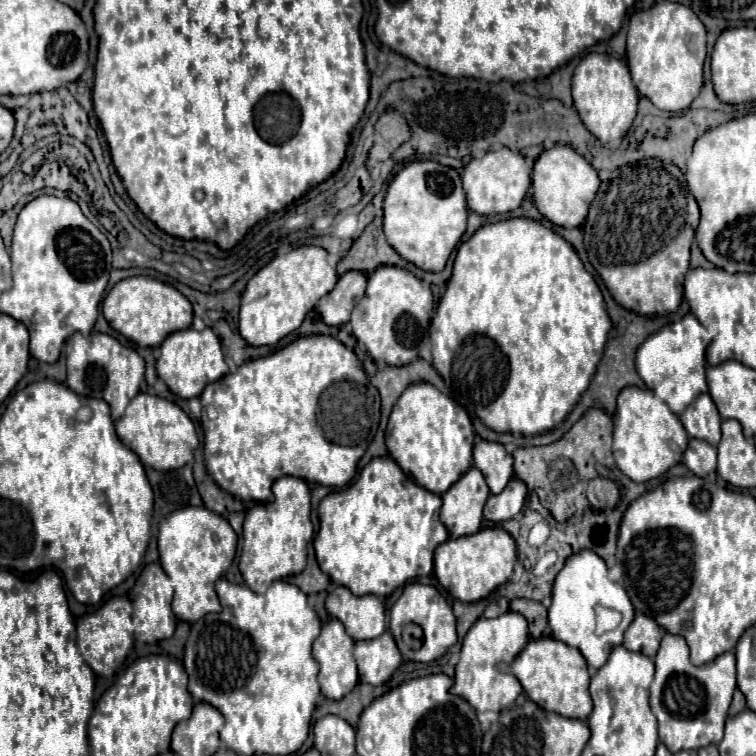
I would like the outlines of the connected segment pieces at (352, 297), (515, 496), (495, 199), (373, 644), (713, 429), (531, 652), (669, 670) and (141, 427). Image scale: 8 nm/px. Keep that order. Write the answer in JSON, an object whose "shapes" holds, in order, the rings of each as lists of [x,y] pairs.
{"shapes":[[[[352,270],[340,276],[336,288],[328,296],[324,296],[324,300],[320,300],[320,304],[316,306],[322,320],[328,326],[346,324],[350,320],[350,312],[356,300],[364,296],[364,290],[366,290],[366,276],[362,272]]],[[[512,478],[500,494],[488,498],[484,506],[484,518],[490,522],[504,522],[514,518],[524,508],[526,494],[528,494],[526,484],[518,478]]],[[[498,148],[498,150],[488,152],[484,158],[470,160],[468,166],[464,166],[462,184],[464,184],[468,208],[472,212],[482,214],[482,216],[504,214],[504,212],[516,210],[522,204],[530,188],[530,168],[522,154],[512,152],[508,148]]],[[[388,630],[374,640],[356,642],[354,658],[358,664],[360,682],[372,686],[384,684],[402,664],[400,650],[396,648],[396,642],[392,640],[392,634]]],[[[700,394],[682,414],[680,422],[690,438],[706,440],[716,446],[720,442],[720,424],[722,418],[708,394]]],[[[554,638],[530,640],[512,664],[503,664],[500,668],[498,664],[497,667],[502,672],[516,676],[524,688],[524,694],[540,708],[578,720],[586,720],[590,716],[592,712],[592,698],[588,692],[590,674],[580,650],[570,648],[568,644],[558,642]]],[[[664,634],[660,642],[660,650],[654,658],[656,662],[656,674],[650,684],[650,708],[658,720],[658,734],[660,742],[674,754],[678,750],[698,750],[708,744],[718,744],[720,736],[724,734],[724,722],[728,716],[728,706],[732,702],[732,692],[736,690],[736,658],[732,664],[734,654],[726,652],[720,654],[716,660],[712,660],[706,666],[694,666],[688,658],[688,646],[682,636]]],[[[138,394],[128,404],[124,416],[116,420],[116,434],[126,448],[138,454],[144,466],[150,466],[154,470],[182,468],[184,464],[192,462],[194,450],[198,448],[198,436],[186,412],[174,402],[150,394]]]]}

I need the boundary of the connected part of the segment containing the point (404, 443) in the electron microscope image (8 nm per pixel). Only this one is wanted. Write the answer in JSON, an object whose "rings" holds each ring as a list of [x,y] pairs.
{"rings":[[[412,384],[392,408],[386,428],[386,448],[390,458],[396,460],[416,484],[442,496],[472,466],[474,436],[472,422],[460,404],[432,384]]]}

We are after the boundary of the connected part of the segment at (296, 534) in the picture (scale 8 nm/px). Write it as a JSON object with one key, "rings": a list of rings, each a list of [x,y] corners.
{"rings":[[[294,476],[280,478],[274,488],[274,500],[264,504],[254,504],[246,512],[242,551],[238,566],[246,586],[258,594],[264,594],[274,580],[300,574],[306,566],[306,546],[314,536],[312,526],[310,490],[304,480]]]}

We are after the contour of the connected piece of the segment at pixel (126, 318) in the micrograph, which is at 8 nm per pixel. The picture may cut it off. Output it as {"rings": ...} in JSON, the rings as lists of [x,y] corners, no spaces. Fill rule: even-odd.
{"rings":[[[132,276],[120,280],[106,294],[102,302],[102,312],[116,332],[136,342],[138,346],[148,348],[160,346],[164,342],[164,336],[178,332],[180,328],[190,328],[192,324],[192,304],[174,286],[148,276]]]}

